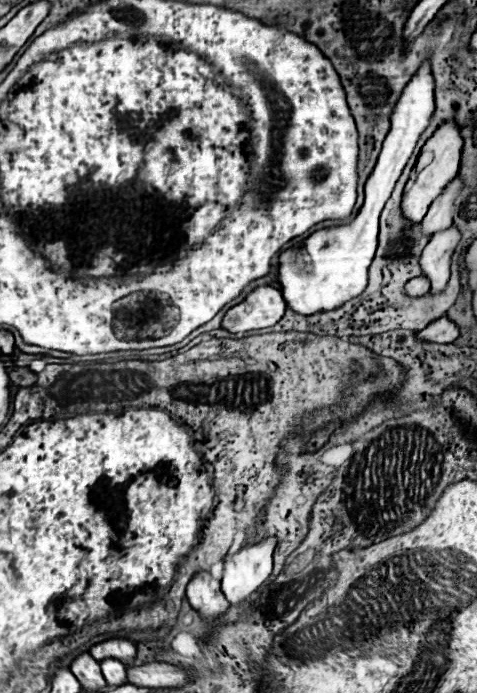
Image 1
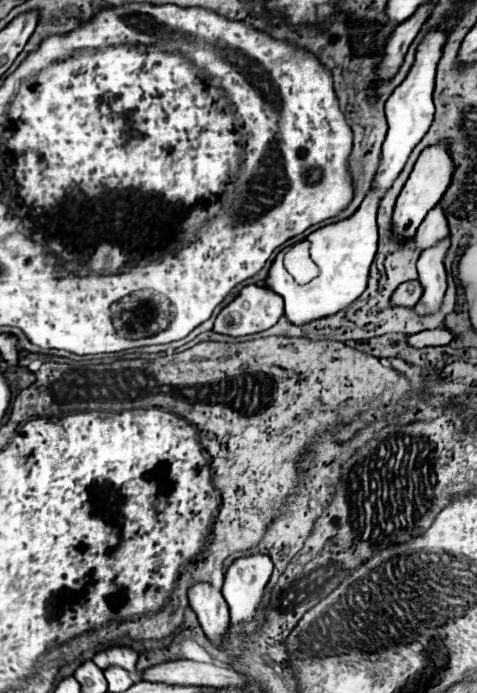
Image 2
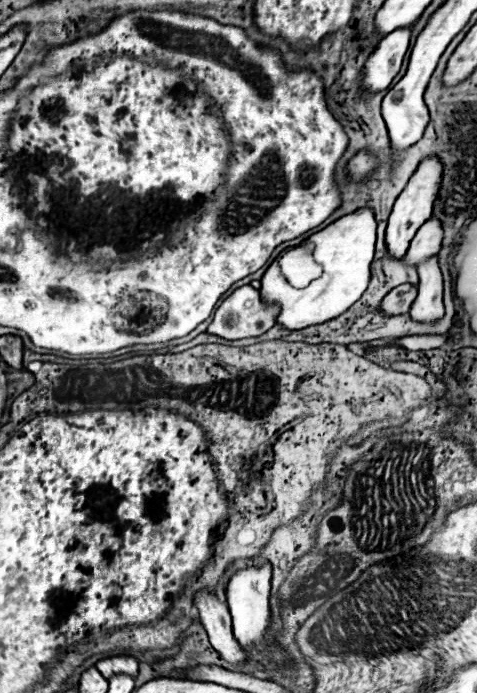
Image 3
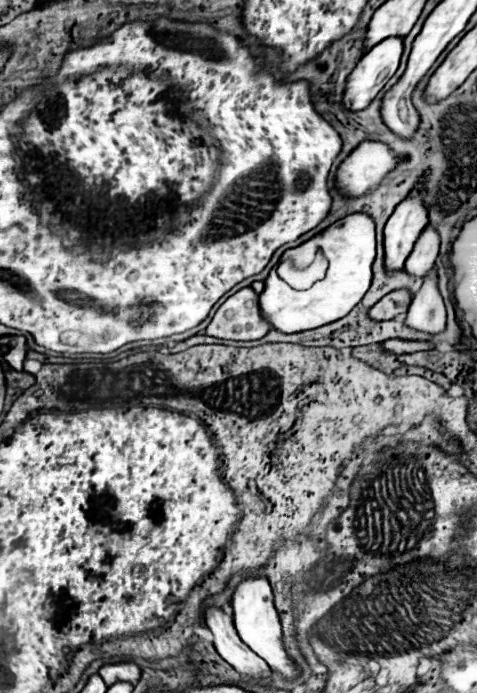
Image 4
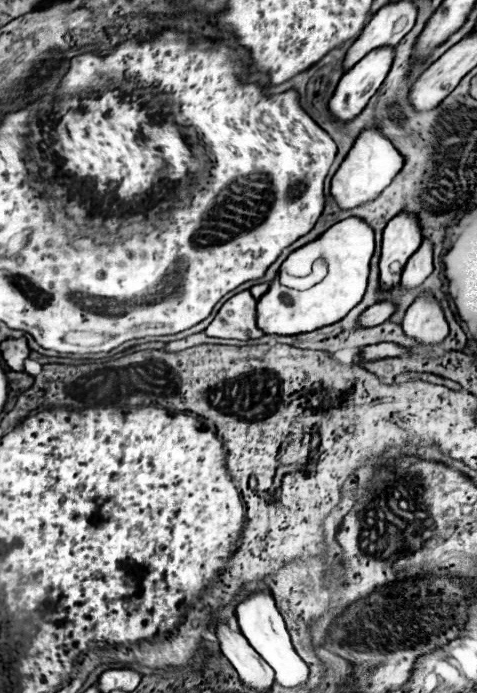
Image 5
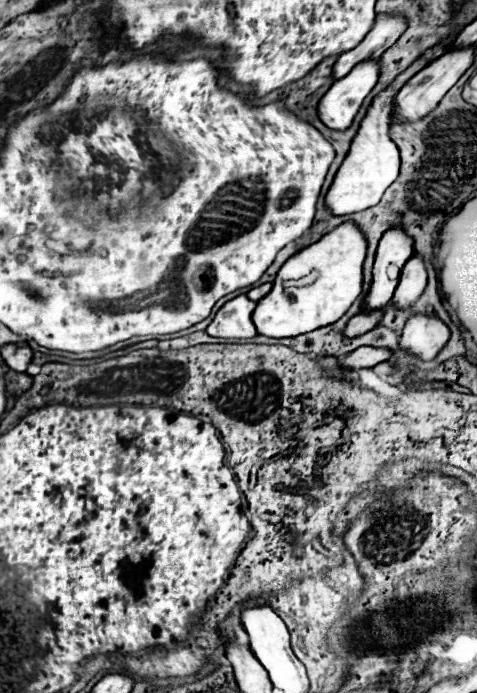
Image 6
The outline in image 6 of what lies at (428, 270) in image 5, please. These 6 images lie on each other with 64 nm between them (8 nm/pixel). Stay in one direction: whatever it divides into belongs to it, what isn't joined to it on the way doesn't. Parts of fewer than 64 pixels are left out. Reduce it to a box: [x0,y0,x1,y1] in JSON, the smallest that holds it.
[394,254,428,308]

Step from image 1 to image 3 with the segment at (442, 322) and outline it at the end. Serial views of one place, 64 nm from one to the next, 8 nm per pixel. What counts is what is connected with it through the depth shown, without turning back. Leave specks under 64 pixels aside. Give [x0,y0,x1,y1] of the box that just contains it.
[398,334,448,350]

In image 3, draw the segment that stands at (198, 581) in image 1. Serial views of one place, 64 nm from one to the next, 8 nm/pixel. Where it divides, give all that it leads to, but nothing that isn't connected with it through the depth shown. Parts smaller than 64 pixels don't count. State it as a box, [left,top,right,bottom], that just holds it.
[194,590,246,662]

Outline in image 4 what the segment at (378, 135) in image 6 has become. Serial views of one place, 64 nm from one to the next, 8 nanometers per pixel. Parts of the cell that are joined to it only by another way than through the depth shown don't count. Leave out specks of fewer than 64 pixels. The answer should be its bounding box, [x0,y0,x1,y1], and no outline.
[336,140,396,196]

